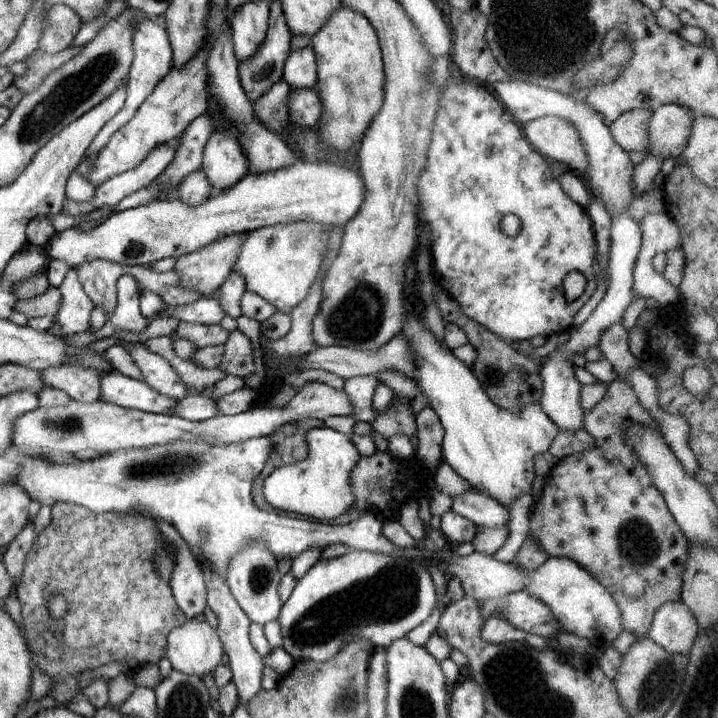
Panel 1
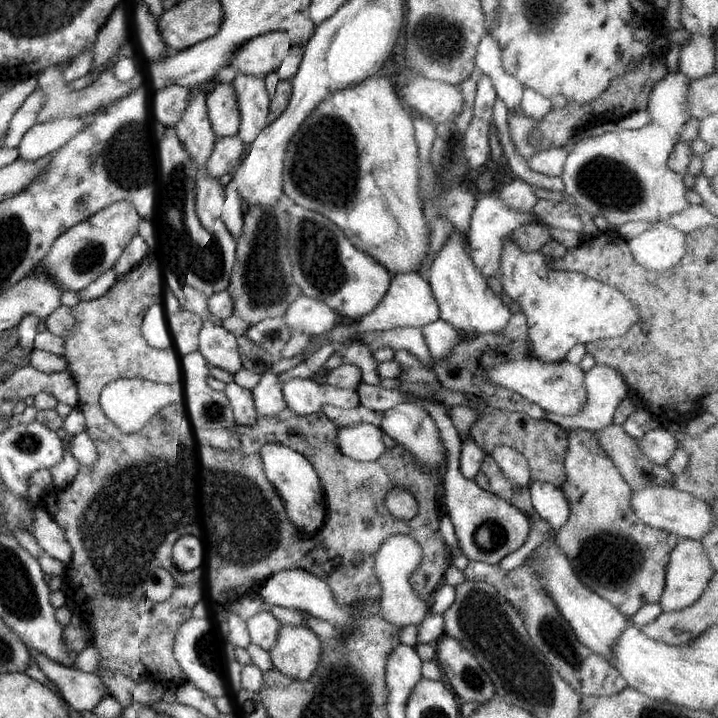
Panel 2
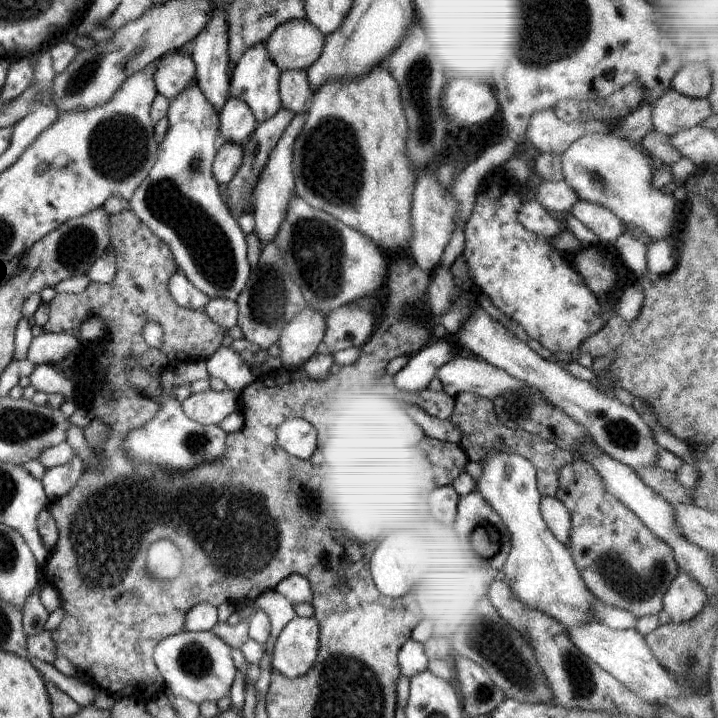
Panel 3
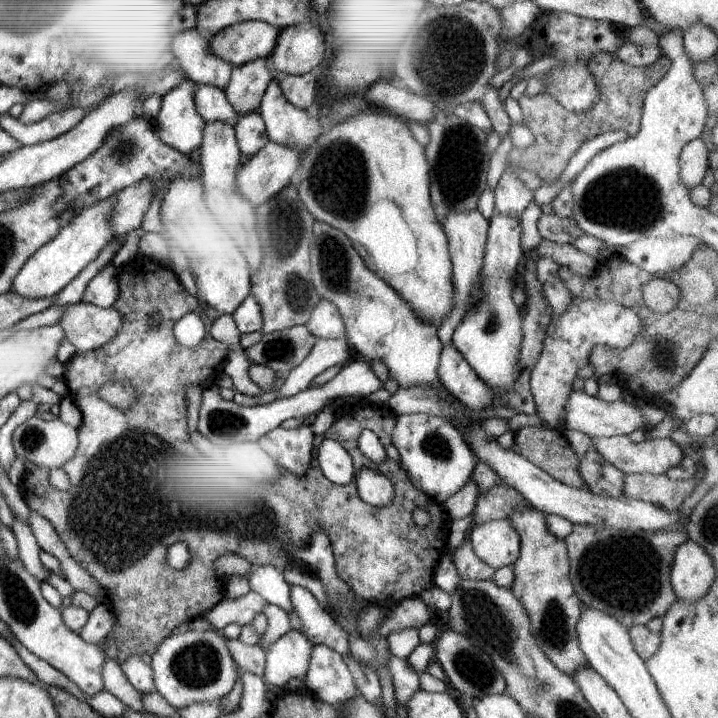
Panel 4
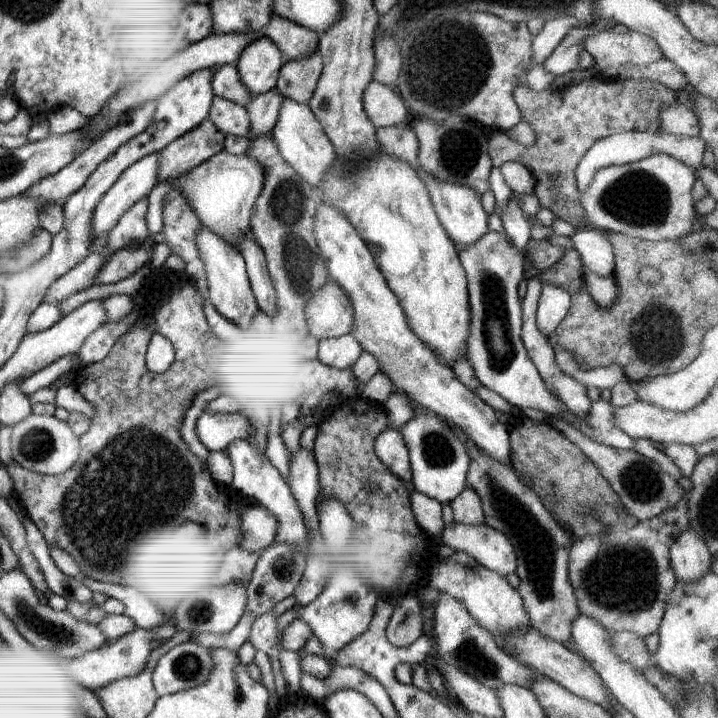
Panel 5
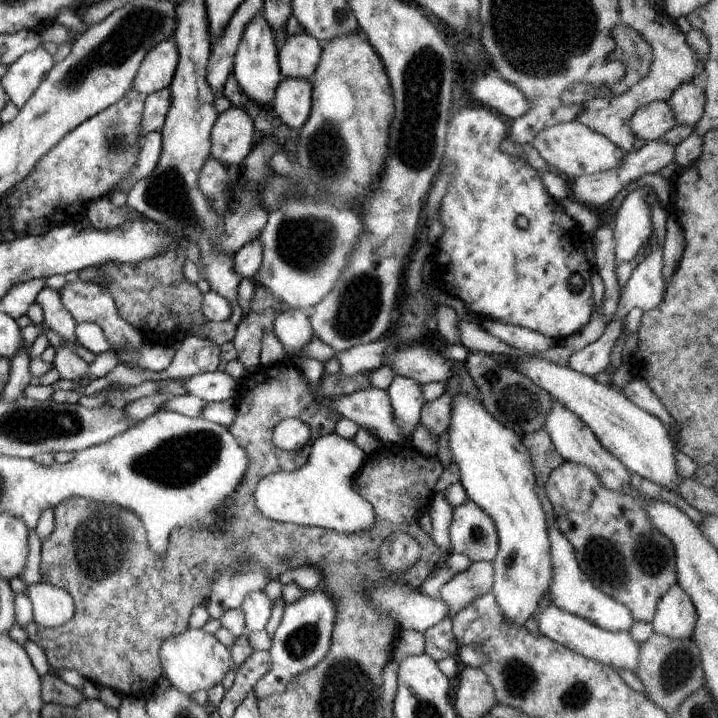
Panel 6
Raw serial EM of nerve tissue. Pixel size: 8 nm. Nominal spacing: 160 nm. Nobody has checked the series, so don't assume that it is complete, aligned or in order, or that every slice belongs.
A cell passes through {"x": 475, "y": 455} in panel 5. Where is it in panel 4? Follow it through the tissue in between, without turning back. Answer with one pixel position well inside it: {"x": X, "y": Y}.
{"x": 541, "y": 584}

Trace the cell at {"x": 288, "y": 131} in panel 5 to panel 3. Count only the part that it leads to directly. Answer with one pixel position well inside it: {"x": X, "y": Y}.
{"x": 256, "y": 79}

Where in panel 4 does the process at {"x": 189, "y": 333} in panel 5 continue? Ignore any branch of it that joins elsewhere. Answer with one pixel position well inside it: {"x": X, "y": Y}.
{"x": 136, "y": 485}

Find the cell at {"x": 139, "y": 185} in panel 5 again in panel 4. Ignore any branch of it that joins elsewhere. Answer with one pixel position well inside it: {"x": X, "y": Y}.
{"x": 54, "y": 265}

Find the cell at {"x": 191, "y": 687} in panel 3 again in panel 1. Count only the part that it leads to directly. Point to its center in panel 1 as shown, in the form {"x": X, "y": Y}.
{"x": 194, "y": 649}

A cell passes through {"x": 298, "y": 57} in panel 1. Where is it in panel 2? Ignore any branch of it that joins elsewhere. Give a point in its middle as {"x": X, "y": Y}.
{"x": 261, "y": 55}

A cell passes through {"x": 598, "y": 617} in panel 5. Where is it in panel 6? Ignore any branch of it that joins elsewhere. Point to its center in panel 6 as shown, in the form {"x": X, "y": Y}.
{"x": 620, "y": 550}

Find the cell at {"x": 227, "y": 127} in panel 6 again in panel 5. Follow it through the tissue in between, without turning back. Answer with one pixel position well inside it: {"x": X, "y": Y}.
{"x": 258, "y": 65}

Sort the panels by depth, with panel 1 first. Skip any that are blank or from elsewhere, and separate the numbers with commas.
1, 6, 3, 2, 4, 5

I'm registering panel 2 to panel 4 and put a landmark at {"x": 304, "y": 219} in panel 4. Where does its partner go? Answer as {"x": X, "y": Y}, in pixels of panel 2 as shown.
{"x": 294, "y": 210}

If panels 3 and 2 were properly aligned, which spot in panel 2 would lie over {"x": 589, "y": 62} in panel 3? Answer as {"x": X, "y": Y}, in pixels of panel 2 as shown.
{"x": 588, "y": 52}

